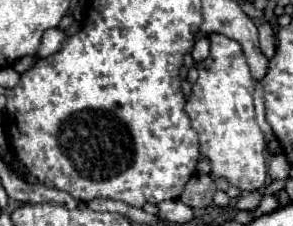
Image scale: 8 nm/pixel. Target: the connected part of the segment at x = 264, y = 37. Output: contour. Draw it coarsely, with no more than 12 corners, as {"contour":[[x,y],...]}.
{"contour":[[259,25],[259,47],[267,59],[275,53],[273,25]]}

